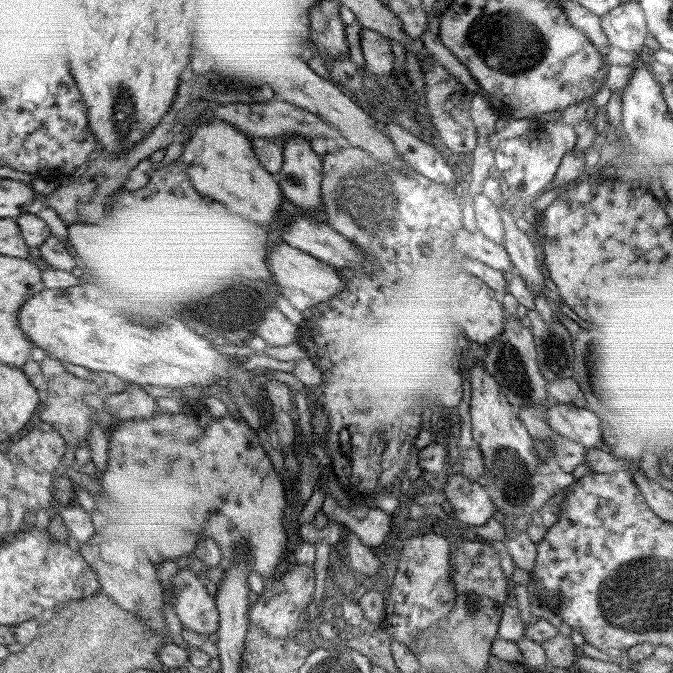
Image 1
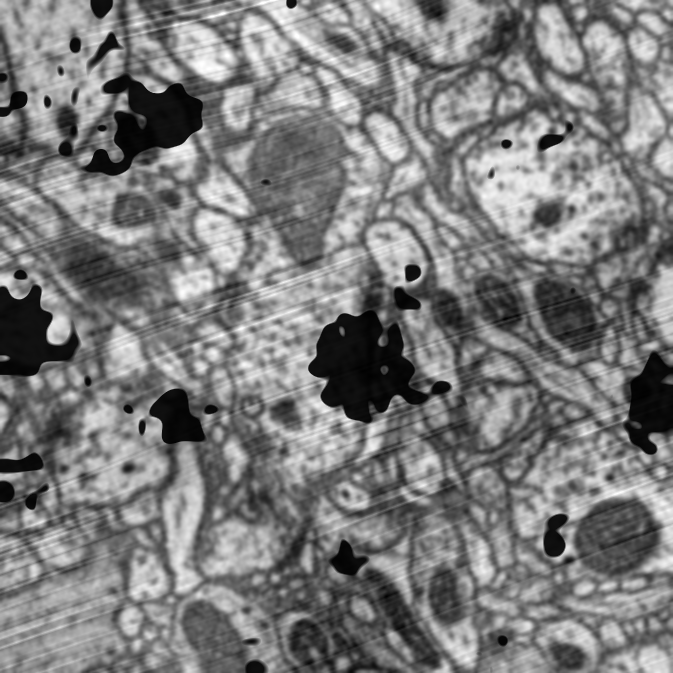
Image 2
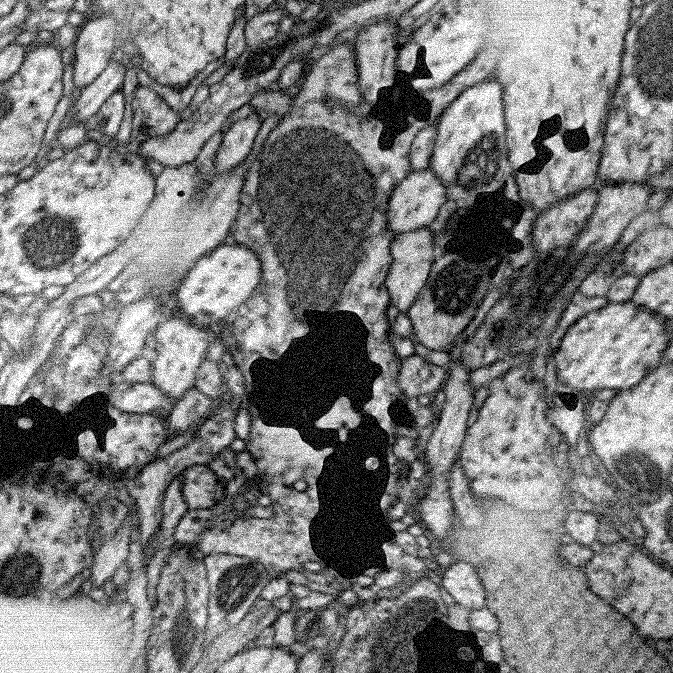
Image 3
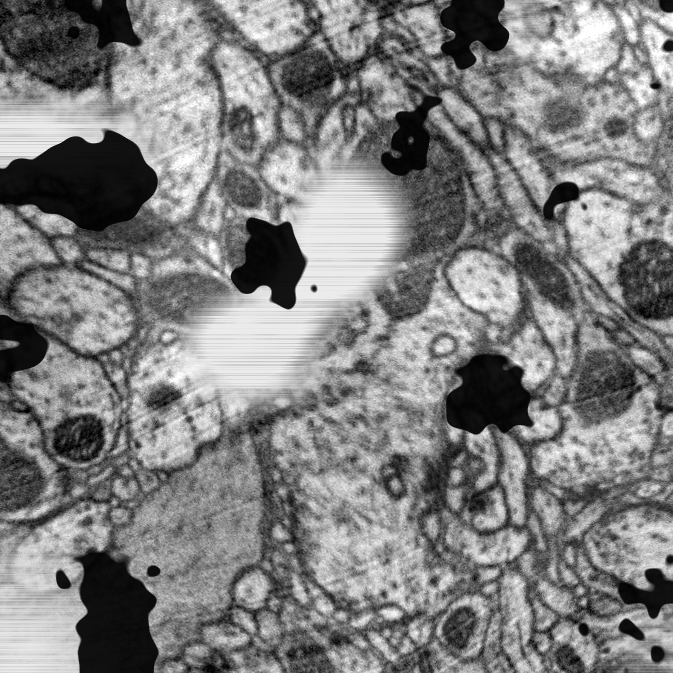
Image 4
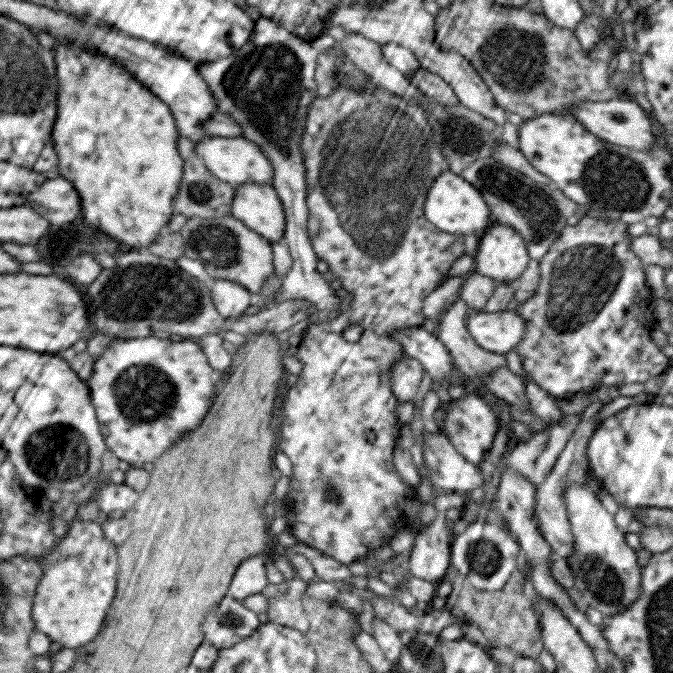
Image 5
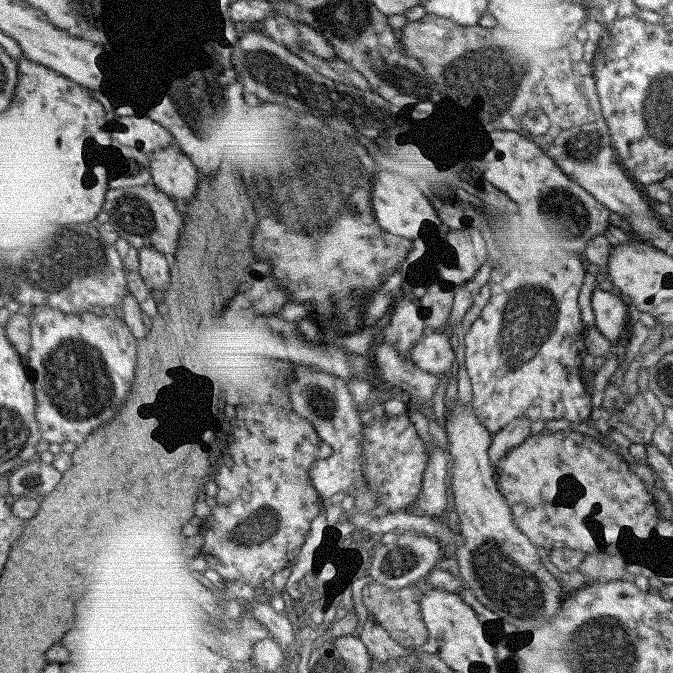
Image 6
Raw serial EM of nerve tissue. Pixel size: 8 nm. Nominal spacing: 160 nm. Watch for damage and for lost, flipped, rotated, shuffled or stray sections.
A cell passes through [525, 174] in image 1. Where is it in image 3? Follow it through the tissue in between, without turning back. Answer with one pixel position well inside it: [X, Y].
[151, 116]

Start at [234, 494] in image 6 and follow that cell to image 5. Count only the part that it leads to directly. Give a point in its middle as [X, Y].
[370, 162]

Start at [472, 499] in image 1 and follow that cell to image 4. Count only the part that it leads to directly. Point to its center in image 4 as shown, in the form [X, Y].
[488, 512]

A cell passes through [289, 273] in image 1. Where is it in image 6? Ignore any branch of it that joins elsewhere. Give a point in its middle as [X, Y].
[171, 172]

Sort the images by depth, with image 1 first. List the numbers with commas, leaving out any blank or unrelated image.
1, 2, 3, 4, 5, 6

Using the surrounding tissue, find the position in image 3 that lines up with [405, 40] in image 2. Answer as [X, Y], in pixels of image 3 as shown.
[211, 55]

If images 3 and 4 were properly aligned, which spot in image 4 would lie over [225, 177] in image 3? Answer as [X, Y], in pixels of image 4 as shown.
[496, 189]

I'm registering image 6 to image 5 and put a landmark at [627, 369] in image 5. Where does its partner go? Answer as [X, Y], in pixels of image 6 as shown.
[553, 408]

